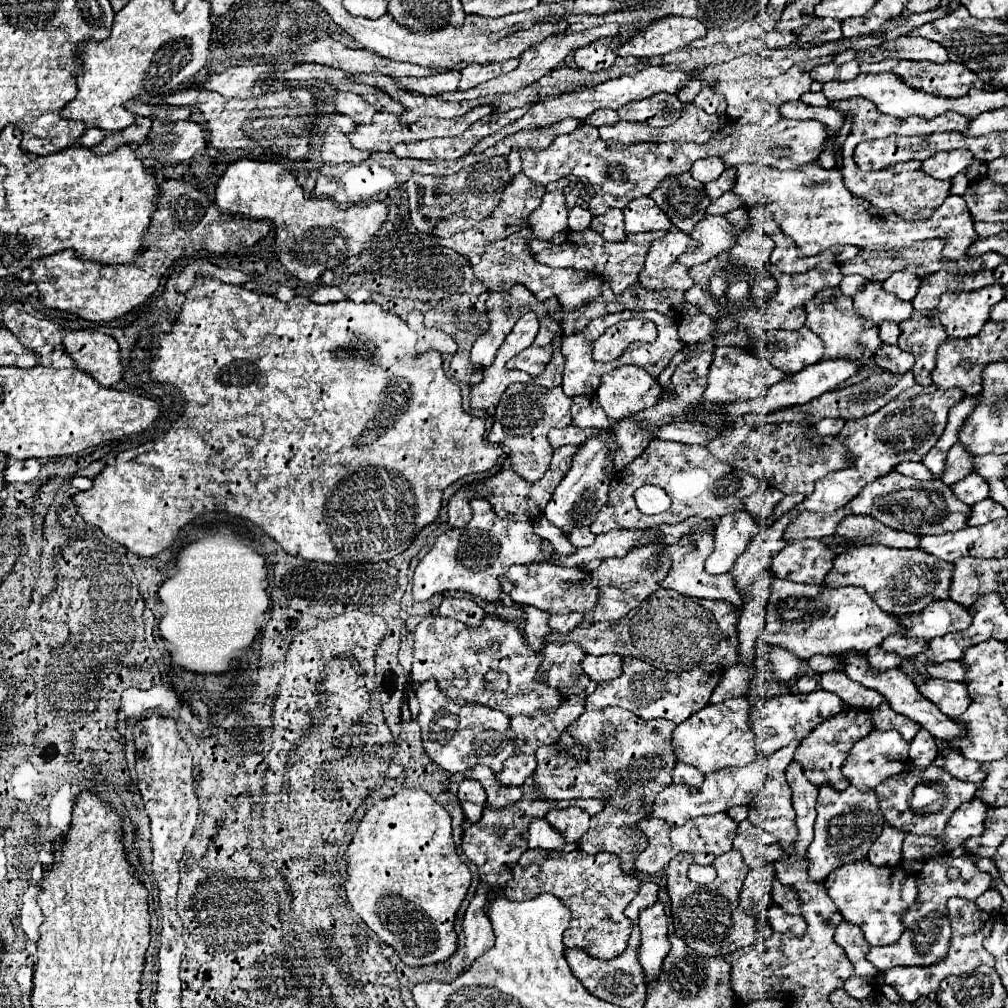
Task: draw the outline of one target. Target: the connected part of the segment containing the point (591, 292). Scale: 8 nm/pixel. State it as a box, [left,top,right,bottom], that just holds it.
[473,228,601,310]

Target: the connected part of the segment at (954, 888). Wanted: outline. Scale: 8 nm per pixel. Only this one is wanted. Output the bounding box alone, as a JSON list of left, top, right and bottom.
[867,856,993,970]

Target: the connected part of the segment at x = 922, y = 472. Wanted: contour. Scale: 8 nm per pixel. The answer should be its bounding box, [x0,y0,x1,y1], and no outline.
[895,462,931,480]

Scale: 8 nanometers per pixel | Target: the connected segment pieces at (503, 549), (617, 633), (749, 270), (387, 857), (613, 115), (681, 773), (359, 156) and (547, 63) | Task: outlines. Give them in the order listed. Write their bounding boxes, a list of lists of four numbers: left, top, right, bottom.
[[413,498,551,602],[547,588,739,670],[685,230,843,348],[345,790,471,966],[587,108,619,126],[673,762,705,786],[321,114,369,164],[491,24,615,94]]

